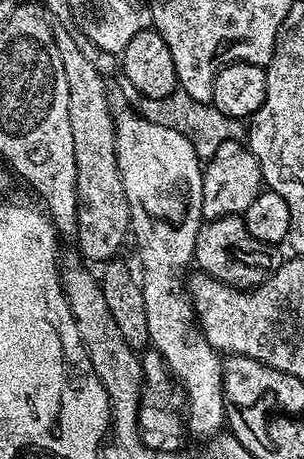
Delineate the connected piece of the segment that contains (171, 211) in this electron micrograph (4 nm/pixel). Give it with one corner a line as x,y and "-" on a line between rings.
116,90
109,93
109,109
115,126
115,154
119,174
123,182
123,194
127,194
129,223
132,239
137,239
137,256
141,259
139,281
143,304
146,307
147,334
152,351
158,352
165,362
168,374
183,389
187,401
187,428
190,433
204,438
212,438
222,431
226,423
225,396
221,392
222,357
217,349
212,348
201,332
197,315
193,312
193,302
187,291
187,271
185,267
194,263
193,251
195,238
199,234
203,217
203,161
195,154
195,146
179,130
167,126
155,126
137,113
132,103
125,101
125,96

